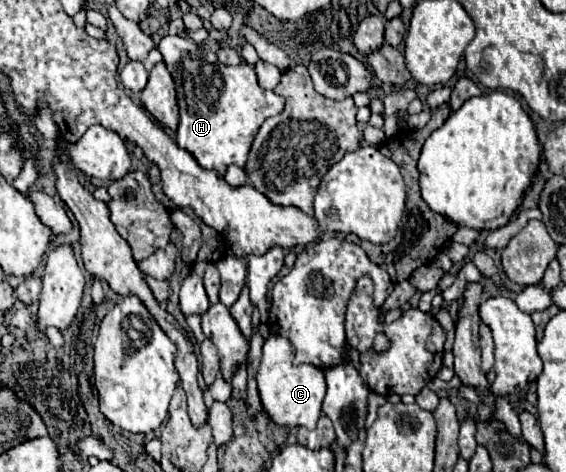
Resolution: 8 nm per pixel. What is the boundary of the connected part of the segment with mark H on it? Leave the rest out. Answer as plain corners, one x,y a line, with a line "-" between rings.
166,35
158,43
158,51
164,55
164,63
176,83
180,107
178,147
190,151
204,169
214,169
220,175
226,173
228,165
244,167
260,125
283,111
285,99
262,89
250,65
222,65
214,53
198,47
190,37

